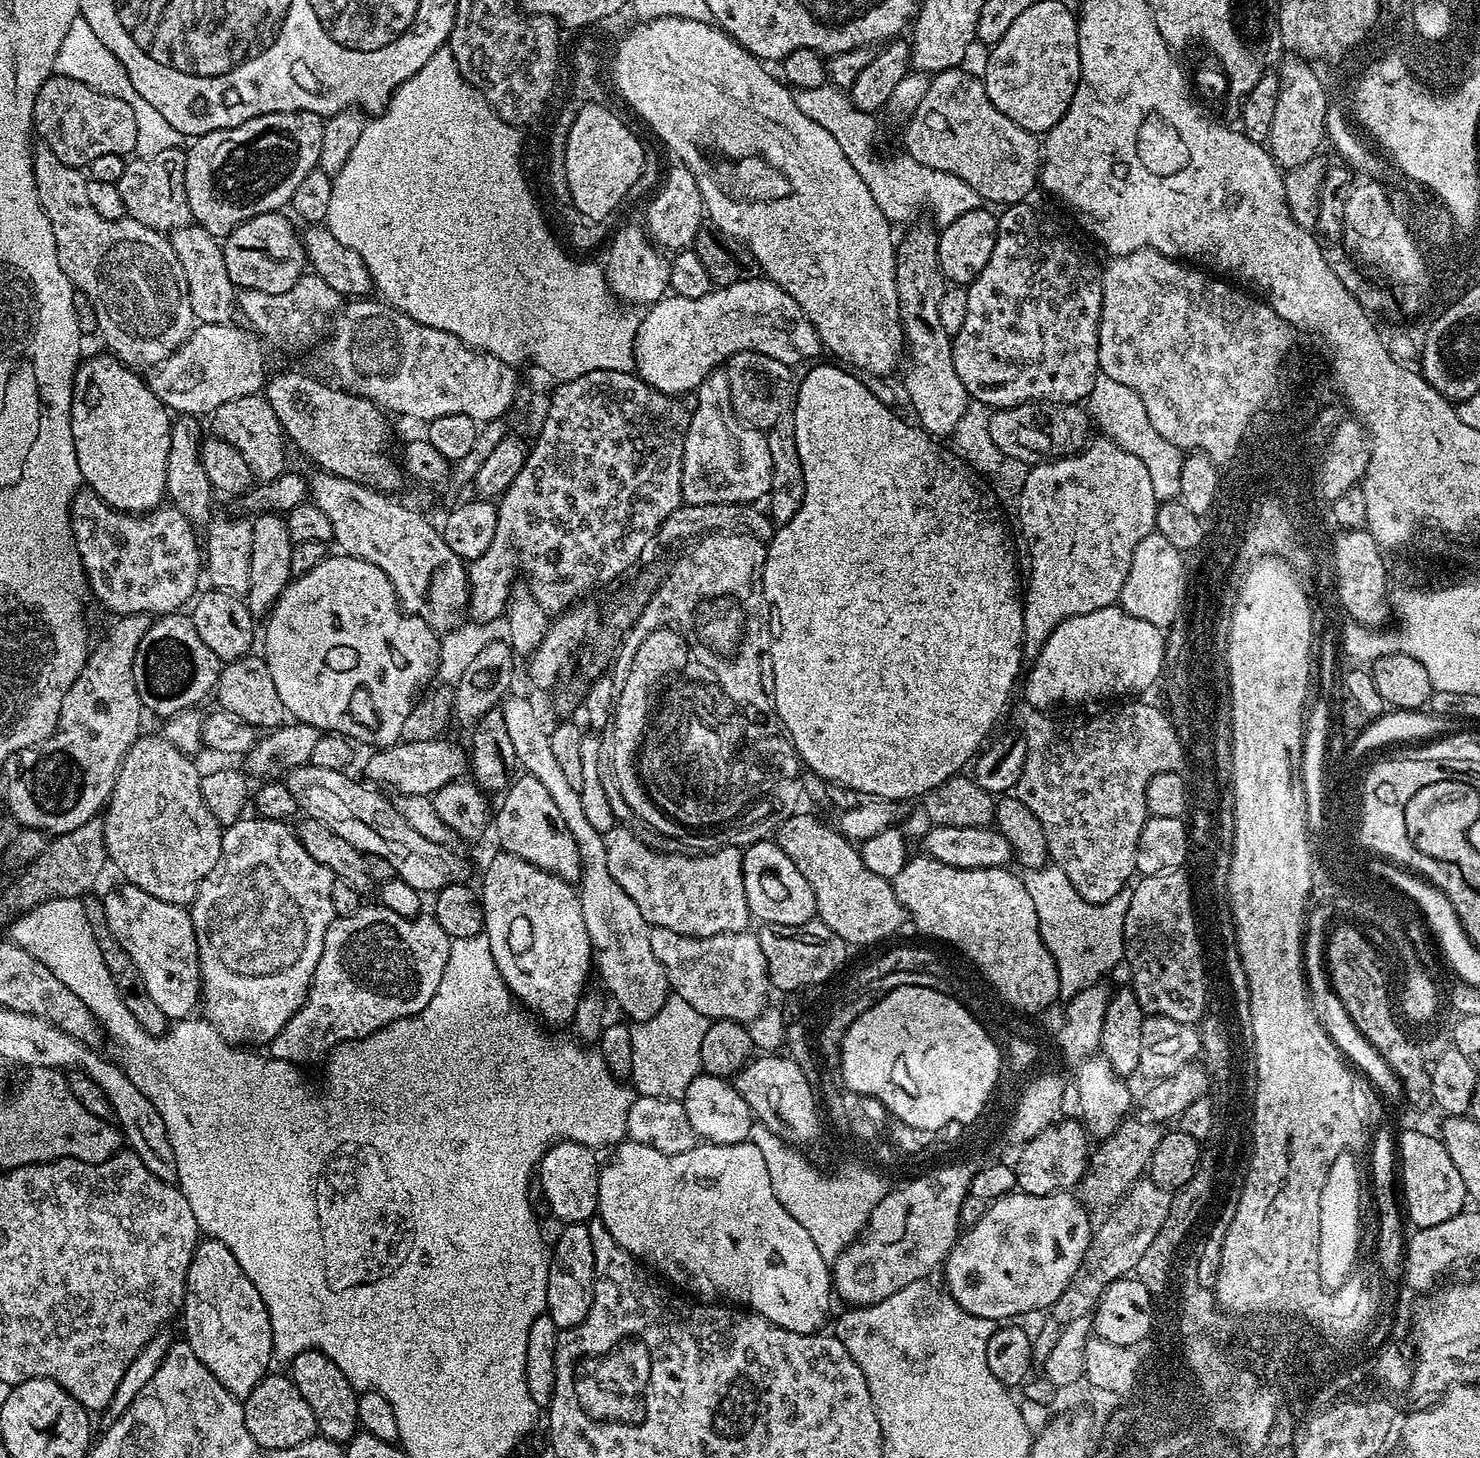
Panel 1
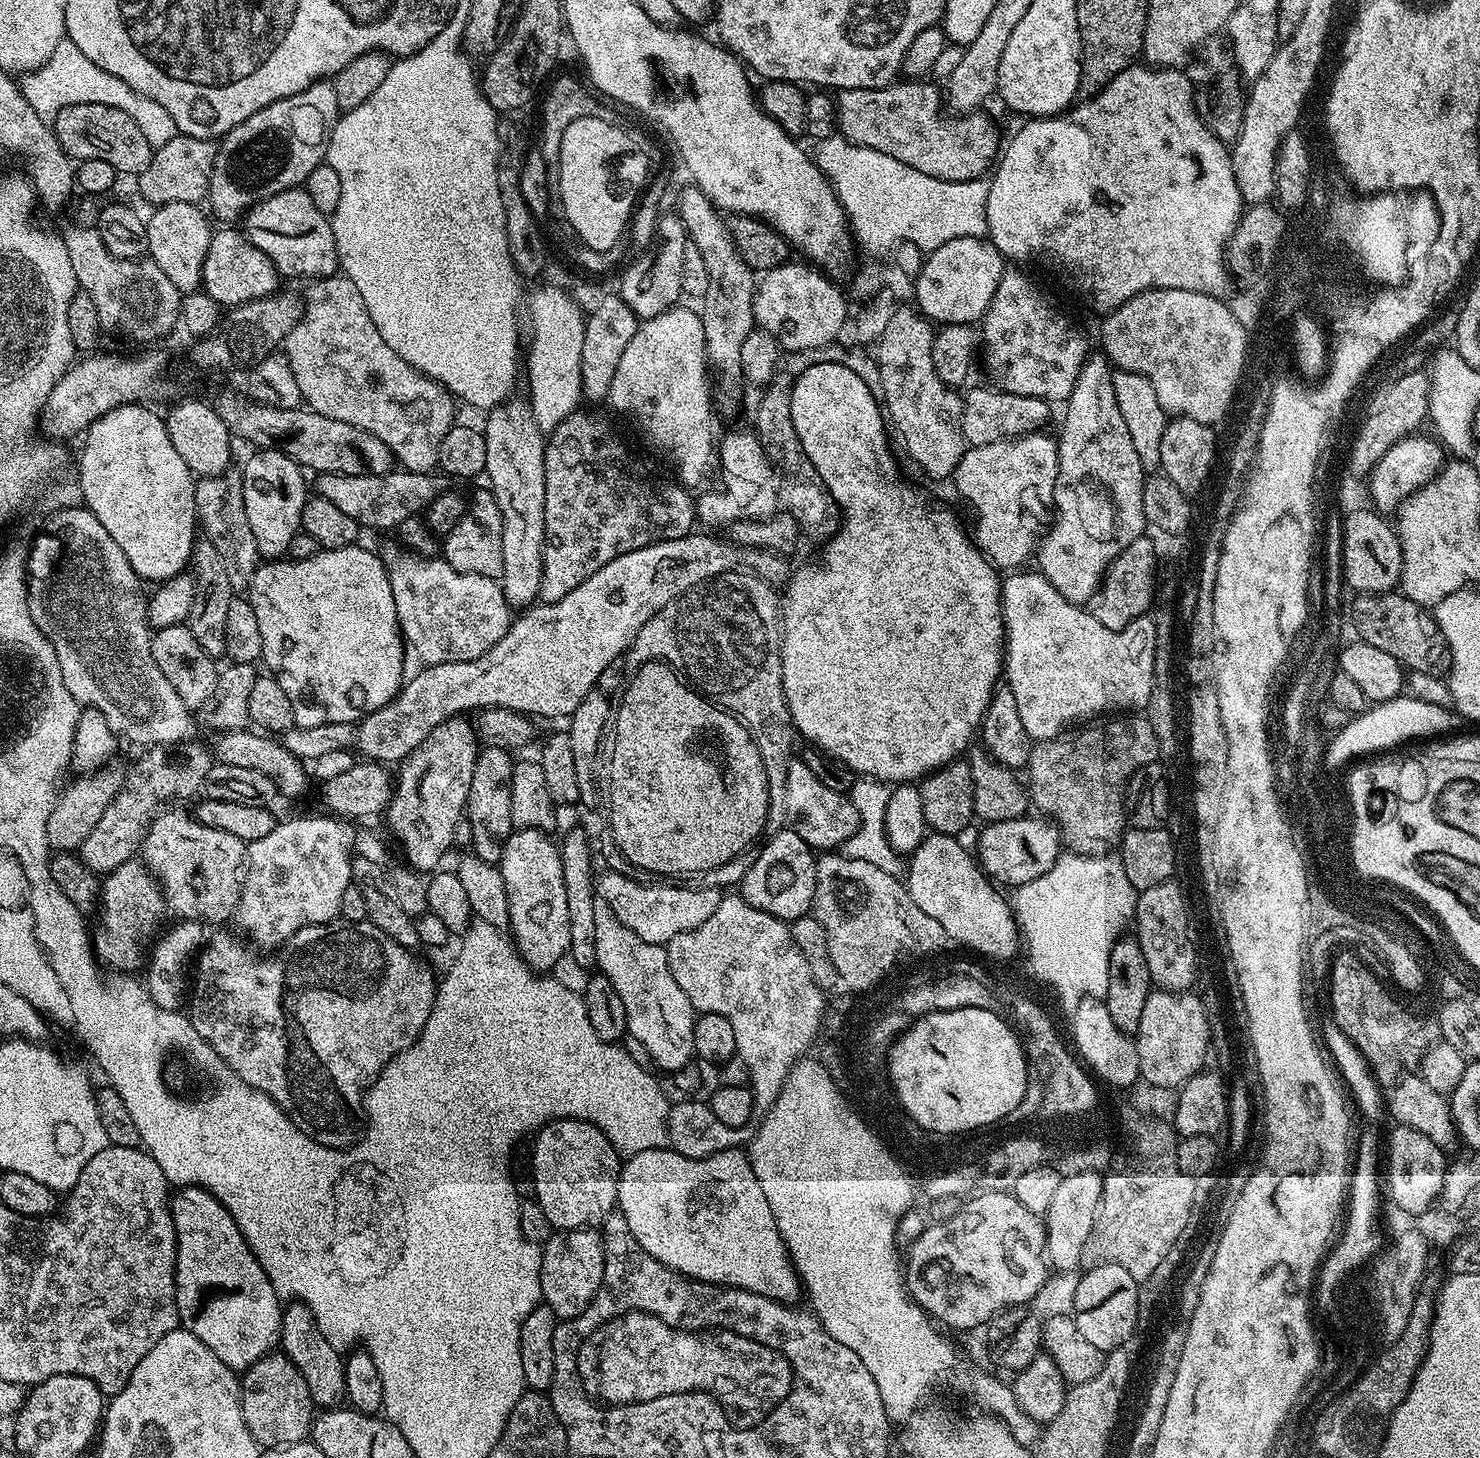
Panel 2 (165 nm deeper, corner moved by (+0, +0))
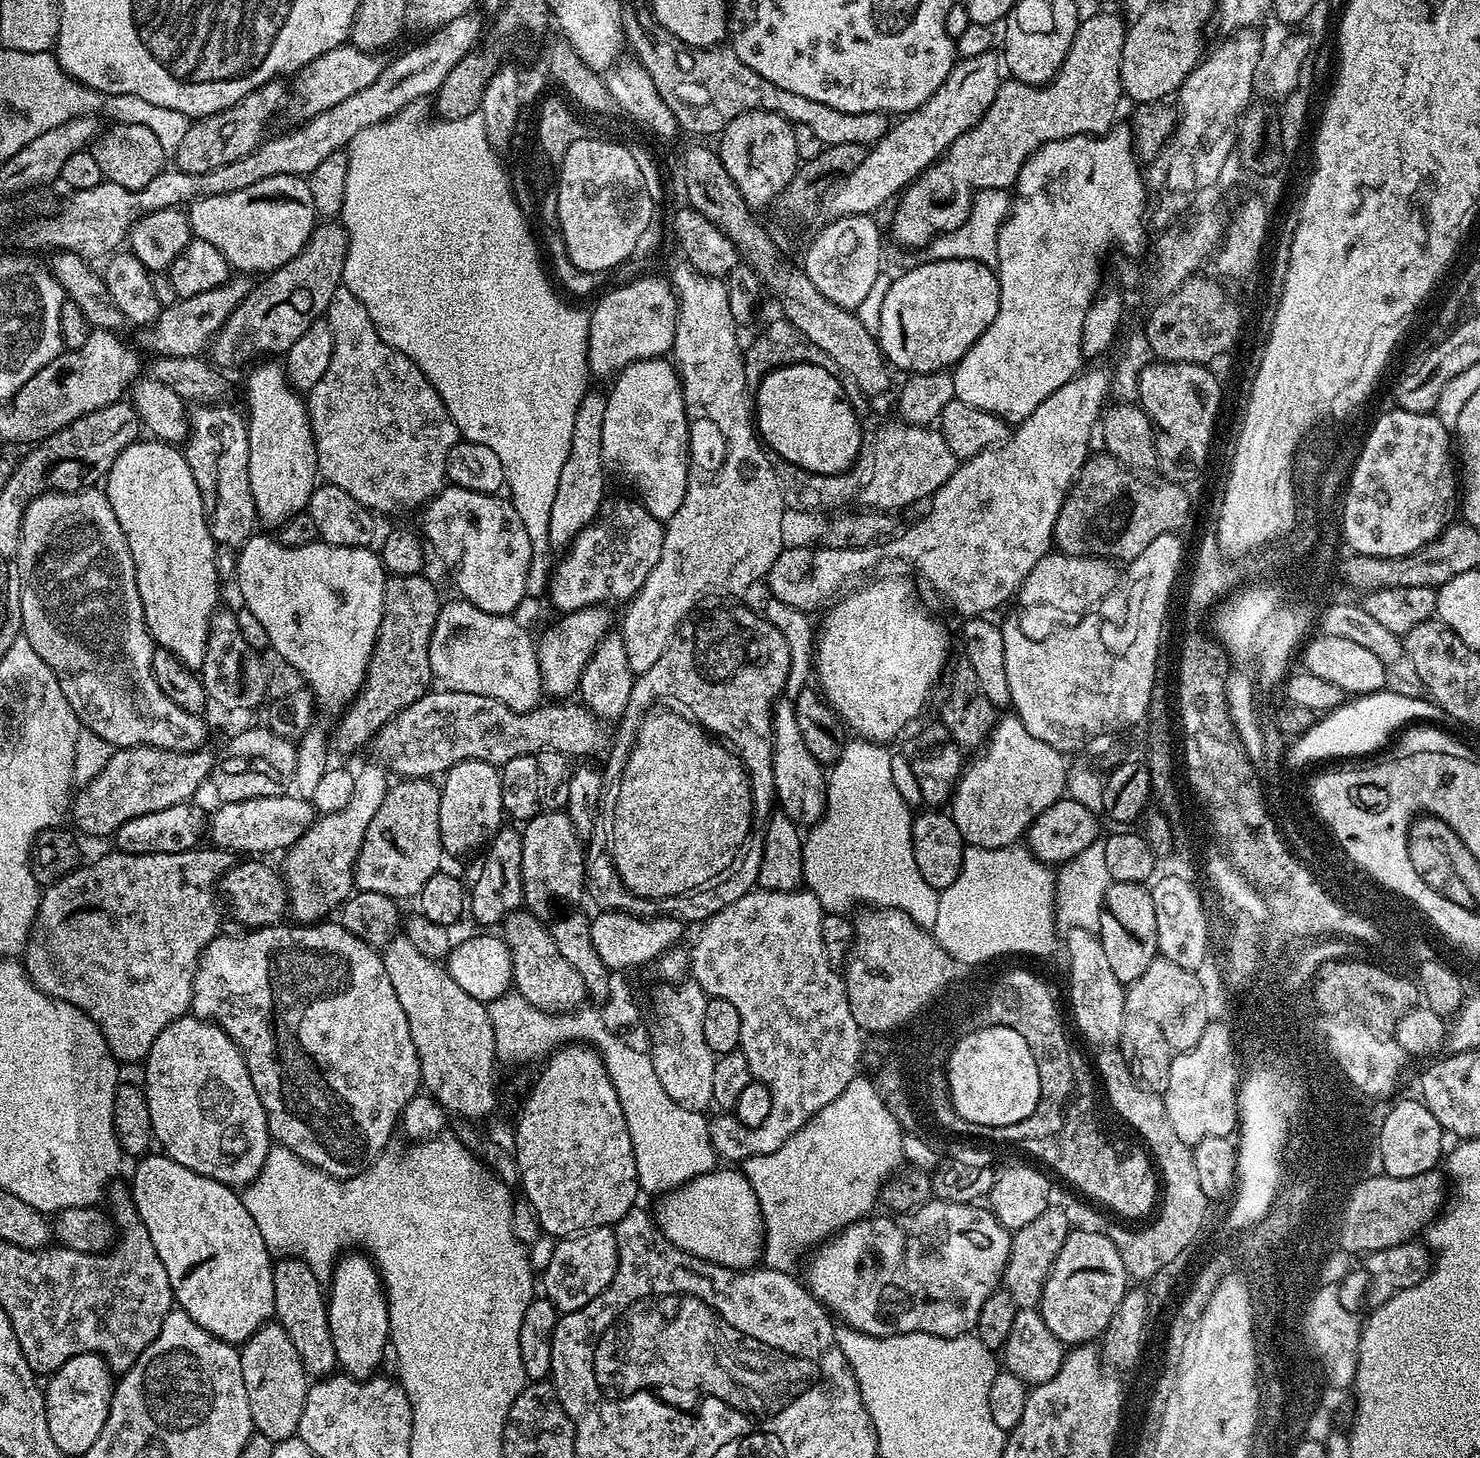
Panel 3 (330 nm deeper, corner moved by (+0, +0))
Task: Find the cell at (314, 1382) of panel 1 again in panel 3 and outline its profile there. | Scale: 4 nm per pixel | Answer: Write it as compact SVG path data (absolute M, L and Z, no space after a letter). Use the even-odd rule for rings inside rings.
M295 1258L277 1259L272 1265L272 1273L275 1323L282 1325L286 1334L290 1334L290 1342L294 1342L294 1347L302 1358L302 1366L308 1371L309 1377L323 1378L333 1375L338 1365L334 1354L334 1338L330 1338L328 1305L322 1282L314 1274L314 1270L310 1270L305 1260Z

